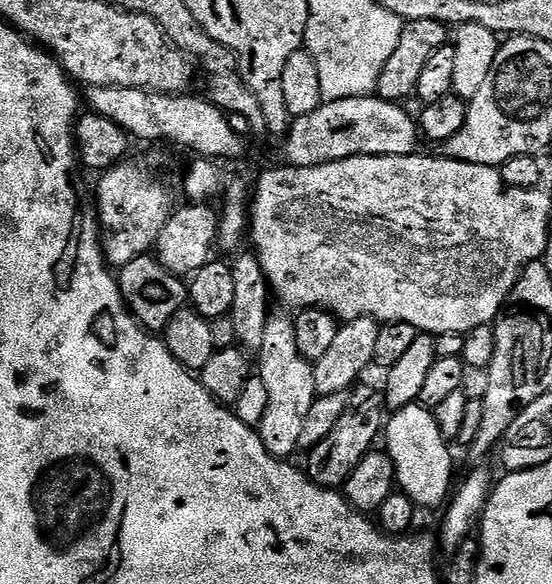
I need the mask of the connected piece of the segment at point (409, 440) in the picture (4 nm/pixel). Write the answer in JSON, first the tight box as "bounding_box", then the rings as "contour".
{"bounding_box":[386,405,452,509],"contour":[[[407,405],[395,410],[386,421],[386,437],[388,433],[388,445],[386,451],[396,462],[396,484],[403,492],[412,498],[412,502],[418,507],[424,505],[432,509],[436,504],[447,502],[452,481],[452,453],[446,447],[444,436],[436,432],[435,416],[430,415],[429,410],[423,405]]]}

